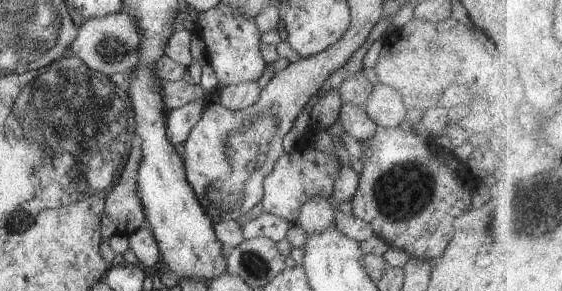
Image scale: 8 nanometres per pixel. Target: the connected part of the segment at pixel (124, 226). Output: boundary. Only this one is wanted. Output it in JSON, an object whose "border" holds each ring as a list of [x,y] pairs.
{"border":[[[136,138],[117,184],[105,196],[105,214],[101,218],[100,229],[105,241],[115,234],[129,236],[145,222],[145,210],[138,196],[137,176],[141,160],[141,143],[139,138]]]}

